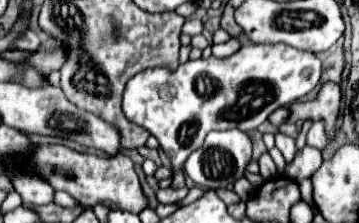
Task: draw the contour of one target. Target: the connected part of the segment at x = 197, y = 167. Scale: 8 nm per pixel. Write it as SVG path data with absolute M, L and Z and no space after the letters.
M239 129L213 131L207 135L201 149L197 149L189 155L189 159L185 163L185 173L203 189L215 191L219 187L227 187L233 181L241 179L249 161L251 161L251 139L247 133L243 133Z

